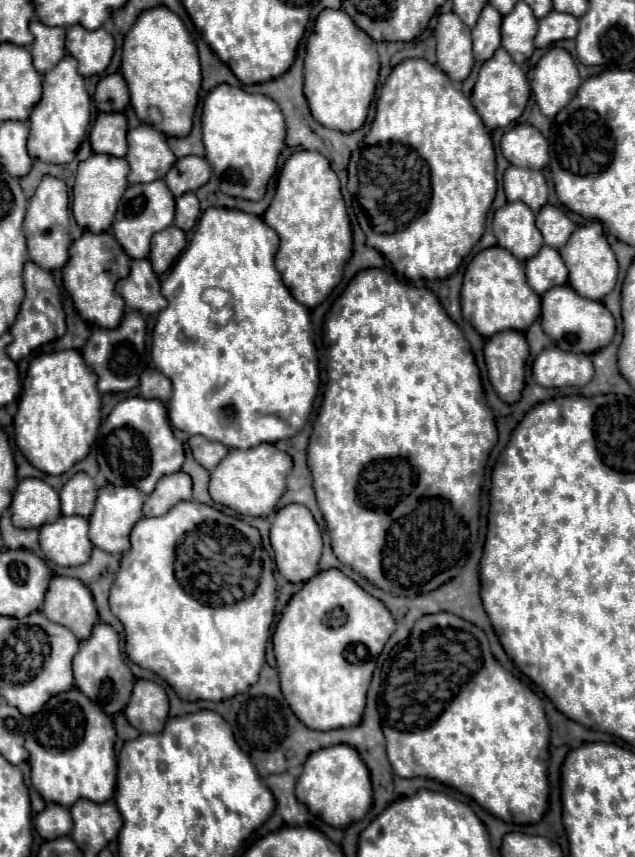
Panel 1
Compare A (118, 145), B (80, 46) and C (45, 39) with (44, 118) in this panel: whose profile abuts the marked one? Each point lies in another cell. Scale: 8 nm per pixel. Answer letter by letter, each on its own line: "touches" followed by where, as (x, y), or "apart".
A: touches (88, 129)
B: touches (77, 64)
C: touches (54, 66)

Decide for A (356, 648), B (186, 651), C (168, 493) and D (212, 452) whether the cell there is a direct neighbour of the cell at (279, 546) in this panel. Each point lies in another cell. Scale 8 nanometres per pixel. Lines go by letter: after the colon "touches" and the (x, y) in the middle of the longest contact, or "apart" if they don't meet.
A: touches (311, 577)
B: touches (273, 563)
C: apart
D: apart

